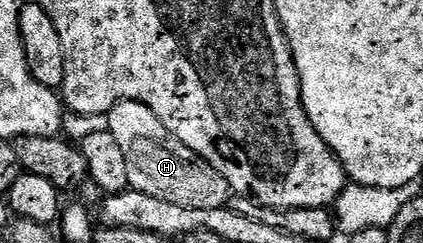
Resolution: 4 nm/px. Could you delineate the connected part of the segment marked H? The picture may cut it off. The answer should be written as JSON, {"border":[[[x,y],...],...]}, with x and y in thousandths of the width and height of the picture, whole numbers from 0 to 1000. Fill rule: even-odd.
{"border":[[[279,420],[255,473],[255,531],[274,560],[303,671],[307,778],[340,790],[340,807],[369,807],[369,823],[397,823],[423,856],[466,864],[532,864],[546,844],[548,786],[539,741],[501,691],[454,609],[437,601],[350,444],[329,420]]]}

